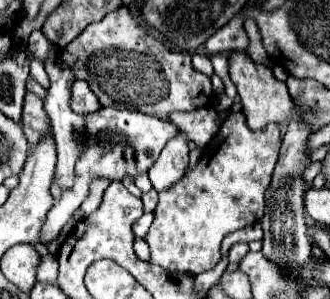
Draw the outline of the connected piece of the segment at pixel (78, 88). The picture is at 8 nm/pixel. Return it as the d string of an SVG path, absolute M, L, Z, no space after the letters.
M74 81L72 85L72 95L70 95L70 109L84 115L84 113L94 113L100 109L100 103L96 95L90 91L88 83Z

